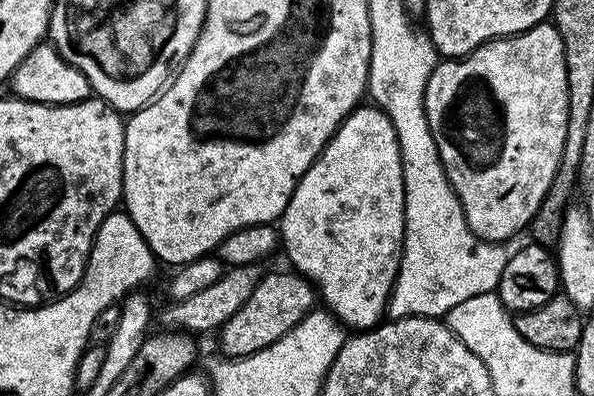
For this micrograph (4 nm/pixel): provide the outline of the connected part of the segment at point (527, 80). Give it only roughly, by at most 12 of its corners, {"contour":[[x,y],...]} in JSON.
{"contour":[[545,20],[437,61],[424,107],[482,240],[536,217],[566,136]]}

